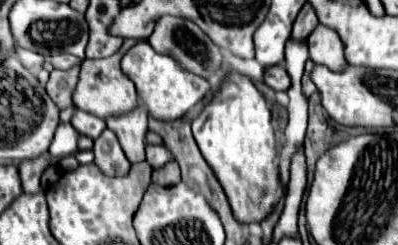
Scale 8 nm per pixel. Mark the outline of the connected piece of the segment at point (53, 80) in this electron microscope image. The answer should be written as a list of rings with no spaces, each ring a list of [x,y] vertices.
[[[71,68],[67,72],[59,72],[59,70],[51,72],[51,78],[47,82],[47,94],[55,100],[55,104],[59,104],[59,108],[73,106],[71,96],[77,86],[77,78],[79,78],[79,68]]]

